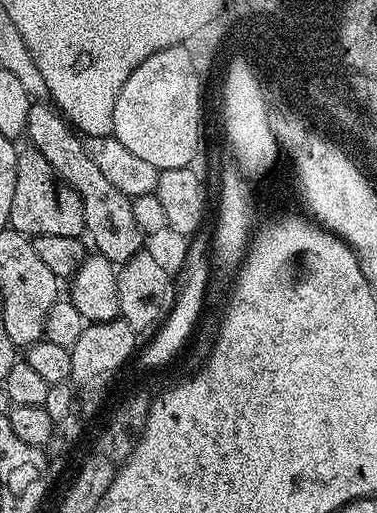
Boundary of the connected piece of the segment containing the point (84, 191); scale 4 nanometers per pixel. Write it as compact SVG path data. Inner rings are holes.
M33 102L25 132L30 139L29 144L45 156L57 178L65 180L66 185L79 195L83 203L85 230L91 235L97 254L115 265L121 265L138 253L143 248L144 234L134 221L131 198L118 191L103 176L89 154L85 140L69 125L63 114L47 102Z

